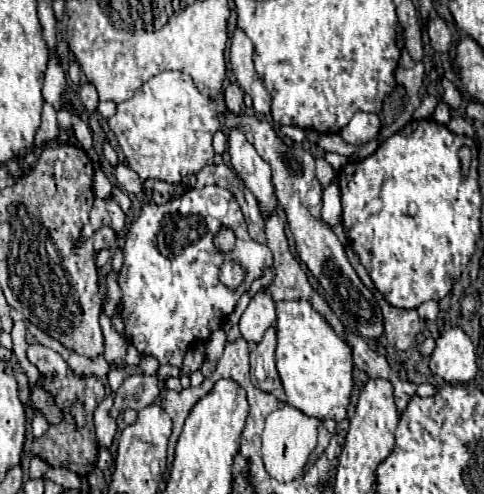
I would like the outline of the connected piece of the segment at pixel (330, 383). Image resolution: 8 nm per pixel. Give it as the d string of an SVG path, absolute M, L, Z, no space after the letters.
M307 299L297 301L279 301L277 307L277 349L275 349L275 361L277 371L285 389L285 403L303 411L309 417L317 419L333 419L341 421L347 415L347 407L351 403L351 391L353 391L353 357L351 349L345 341L341 341L333 327L325 321L323 315L319 315Z

